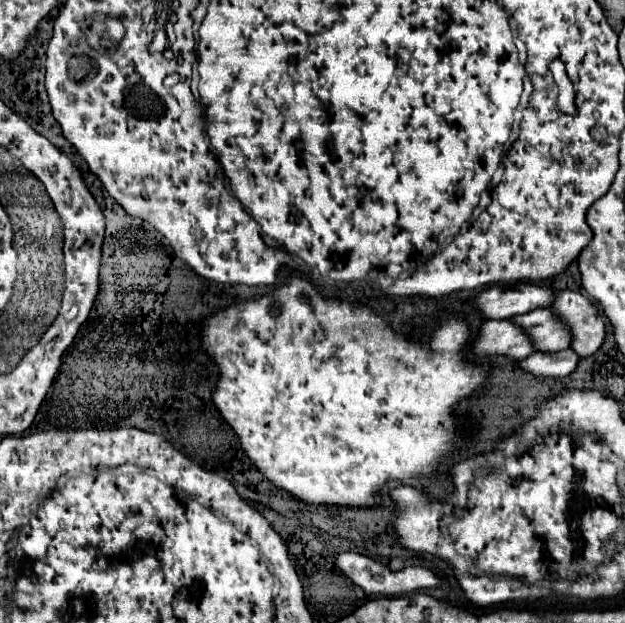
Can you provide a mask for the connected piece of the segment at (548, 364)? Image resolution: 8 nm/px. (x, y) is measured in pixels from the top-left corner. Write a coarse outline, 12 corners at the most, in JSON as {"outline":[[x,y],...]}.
{"outline":[[573,350],[533,352],[517,362],[535,376],[569,376],[579,356]]}

